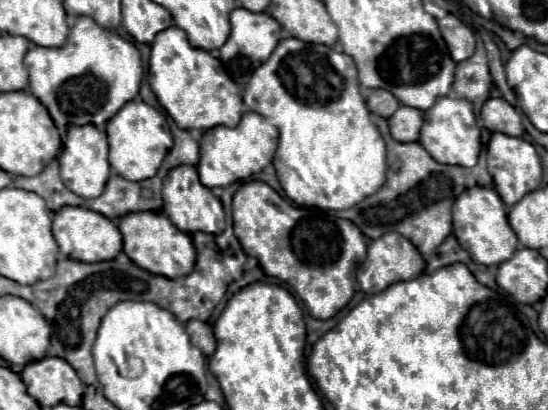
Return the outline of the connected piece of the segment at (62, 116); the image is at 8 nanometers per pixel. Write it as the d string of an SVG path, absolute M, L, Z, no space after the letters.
M79 16L69 32L69 40L61 48L35 46L25 54L31 92L49 110L61 134L71 124L105 124L115 112L139 94L141 86L141 54L133 42L103 30L93 18Z

